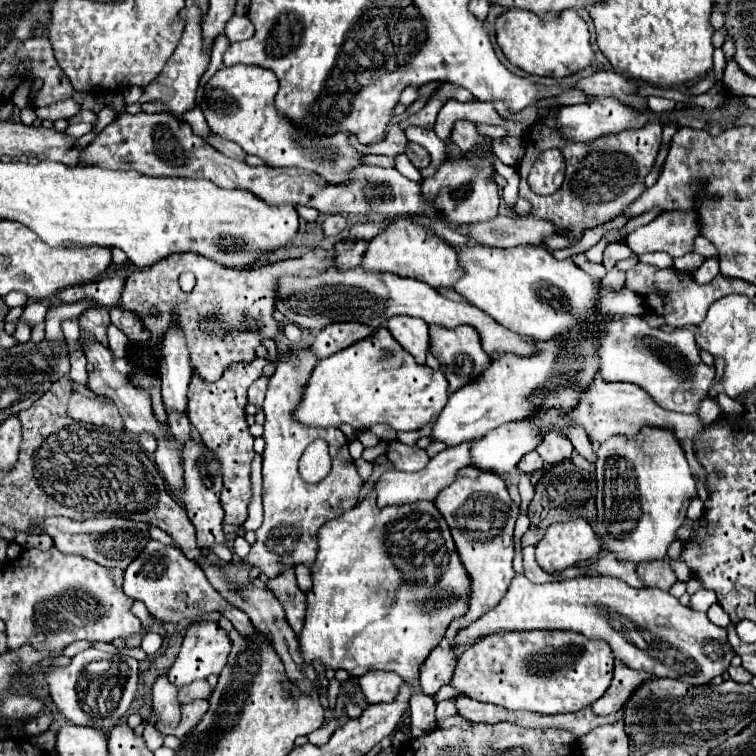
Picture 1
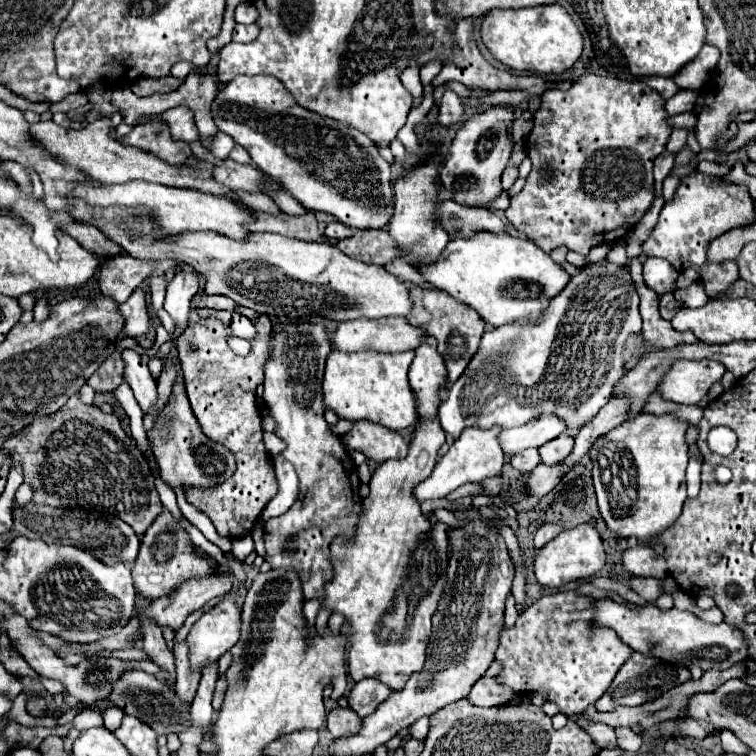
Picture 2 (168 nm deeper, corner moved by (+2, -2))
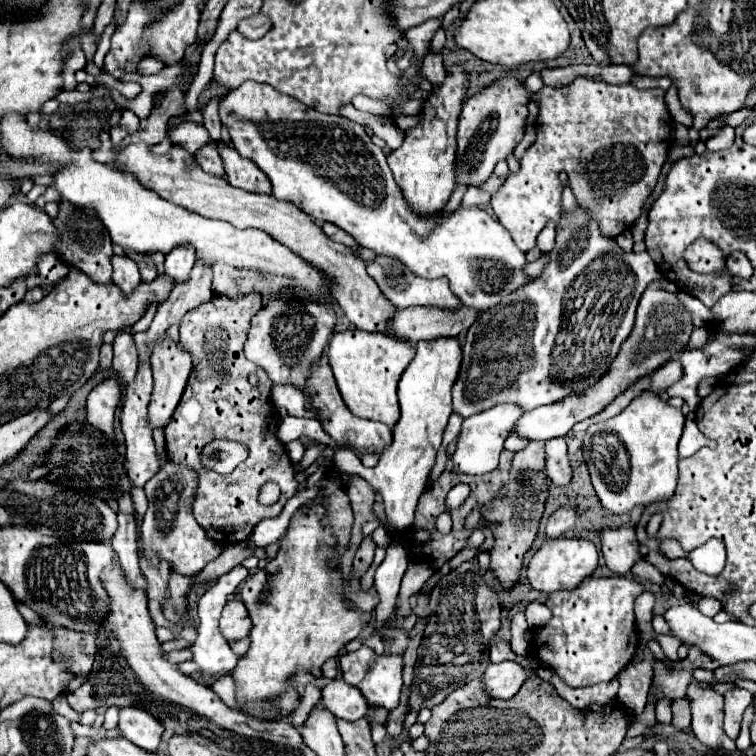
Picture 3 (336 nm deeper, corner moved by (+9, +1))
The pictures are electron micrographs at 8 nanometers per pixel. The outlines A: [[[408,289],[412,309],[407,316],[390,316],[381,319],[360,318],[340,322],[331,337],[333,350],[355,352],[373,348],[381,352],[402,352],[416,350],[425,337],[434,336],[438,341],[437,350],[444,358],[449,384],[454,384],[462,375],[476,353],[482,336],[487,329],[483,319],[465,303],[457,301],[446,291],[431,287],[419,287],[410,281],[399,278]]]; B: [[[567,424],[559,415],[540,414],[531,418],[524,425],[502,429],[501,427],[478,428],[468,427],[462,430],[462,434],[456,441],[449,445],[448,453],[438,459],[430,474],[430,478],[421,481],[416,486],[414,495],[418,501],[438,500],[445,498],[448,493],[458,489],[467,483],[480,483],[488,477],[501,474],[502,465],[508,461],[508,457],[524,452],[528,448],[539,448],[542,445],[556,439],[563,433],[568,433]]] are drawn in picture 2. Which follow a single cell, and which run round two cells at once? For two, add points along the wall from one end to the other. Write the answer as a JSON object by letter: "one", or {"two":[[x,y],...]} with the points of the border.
{"A":{"two":[[407,316],[411,324],[421,327],[429,335]]},"B":{"two":[[503,430],[498,435],[498,439],[503,452],[508,456]]}}

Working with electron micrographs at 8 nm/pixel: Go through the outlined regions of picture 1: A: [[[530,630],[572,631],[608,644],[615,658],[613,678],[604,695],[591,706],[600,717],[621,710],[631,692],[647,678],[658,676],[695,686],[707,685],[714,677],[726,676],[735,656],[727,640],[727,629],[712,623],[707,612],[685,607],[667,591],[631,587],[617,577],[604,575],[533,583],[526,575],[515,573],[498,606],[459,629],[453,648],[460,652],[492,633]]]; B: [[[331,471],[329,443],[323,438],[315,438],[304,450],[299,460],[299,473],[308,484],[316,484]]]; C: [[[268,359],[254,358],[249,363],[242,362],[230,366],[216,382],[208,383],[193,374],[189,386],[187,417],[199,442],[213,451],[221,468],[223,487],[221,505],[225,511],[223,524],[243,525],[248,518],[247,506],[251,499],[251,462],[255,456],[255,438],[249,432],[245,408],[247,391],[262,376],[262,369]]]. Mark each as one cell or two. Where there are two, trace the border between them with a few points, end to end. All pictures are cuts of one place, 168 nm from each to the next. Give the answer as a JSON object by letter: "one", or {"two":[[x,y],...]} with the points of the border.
{"A":{"two":[[615,660],[620,660],[627,667],[655,675]]},"B":"one","C":"one"}

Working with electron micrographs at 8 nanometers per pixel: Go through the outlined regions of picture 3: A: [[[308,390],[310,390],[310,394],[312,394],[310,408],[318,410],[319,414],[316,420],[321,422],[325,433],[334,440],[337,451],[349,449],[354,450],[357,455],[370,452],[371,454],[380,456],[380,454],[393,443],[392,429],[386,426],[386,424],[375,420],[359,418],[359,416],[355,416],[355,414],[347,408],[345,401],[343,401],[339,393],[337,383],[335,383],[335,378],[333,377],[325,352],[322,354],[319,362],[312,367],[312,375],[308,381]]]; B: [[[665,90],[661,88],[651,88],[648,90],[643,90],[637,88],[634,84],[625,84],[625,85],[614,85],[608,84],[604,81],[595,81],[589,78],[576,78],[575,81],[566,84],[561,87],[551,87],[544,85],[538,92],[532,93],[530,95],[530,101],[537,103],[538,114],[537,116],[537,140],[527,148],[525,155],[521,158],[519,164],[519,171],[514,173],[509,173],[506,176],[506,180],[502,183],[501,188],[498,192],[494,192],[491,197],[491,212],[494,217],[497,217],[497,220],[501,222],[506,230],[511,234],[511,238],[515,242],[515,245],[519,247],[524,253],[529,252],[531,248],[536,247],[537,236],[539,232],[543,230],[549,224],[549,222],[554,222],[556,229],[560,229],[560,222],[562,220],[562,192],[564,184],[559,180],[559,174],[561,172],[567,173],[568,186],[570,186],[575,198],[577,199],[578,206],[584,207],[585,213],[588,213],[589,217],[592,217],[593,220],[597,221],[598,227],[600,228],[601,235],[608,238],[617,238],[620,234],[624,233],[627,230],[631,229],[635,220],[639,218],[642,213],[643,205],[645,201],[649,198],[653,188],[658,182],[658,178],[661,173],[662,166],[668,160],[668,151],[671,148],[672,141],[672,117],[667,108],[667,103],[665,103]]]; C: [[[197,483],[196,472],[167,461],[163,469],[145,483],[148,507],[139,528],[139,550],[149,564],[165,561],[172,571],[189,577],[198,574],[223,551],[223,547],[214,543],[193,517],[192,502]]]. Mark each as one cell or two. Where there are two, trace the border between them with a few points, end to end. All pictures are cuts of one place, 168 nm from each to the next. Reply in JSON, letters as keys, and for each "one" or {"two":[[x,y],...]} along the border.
{"A":"one","B":"one","C":"one"}

